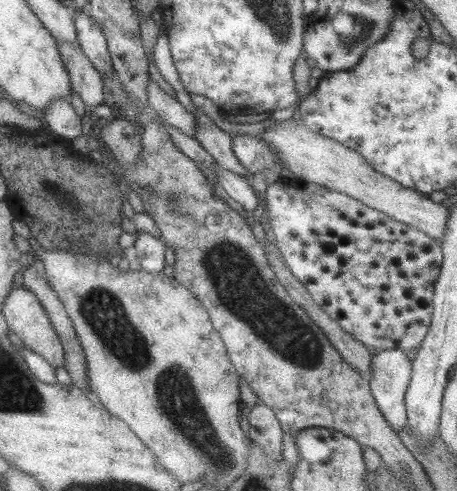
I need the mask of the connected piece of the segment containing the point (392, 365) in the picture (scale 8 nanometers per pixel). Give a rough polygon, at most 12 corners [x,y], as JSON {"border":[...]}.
{"border":[[401,350],[372,356],[365,377],[396,433],[406,426],[411,364]]}

